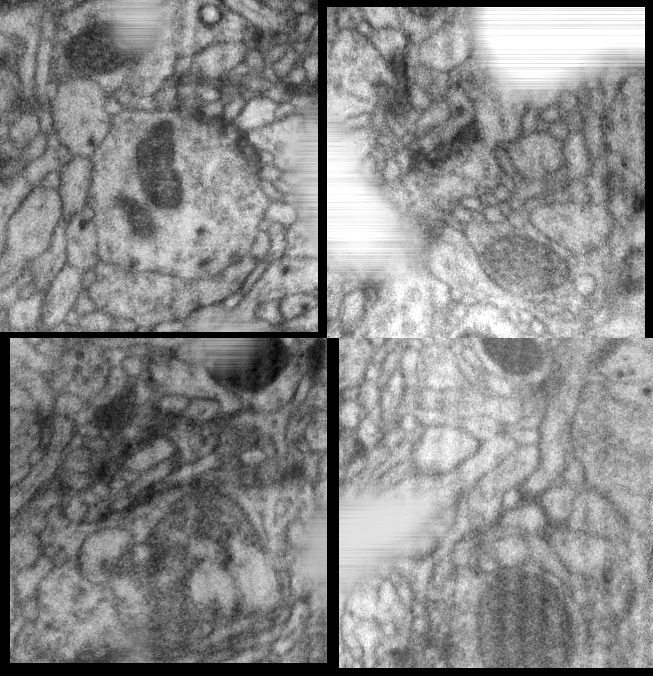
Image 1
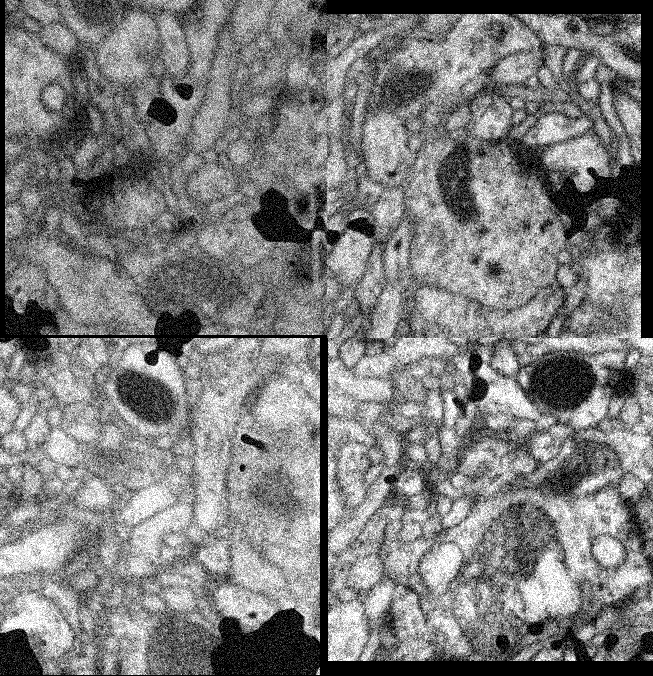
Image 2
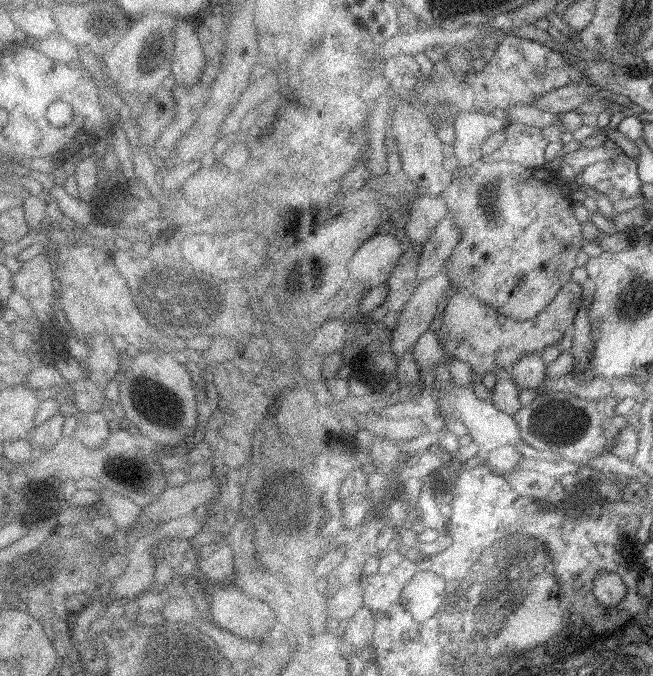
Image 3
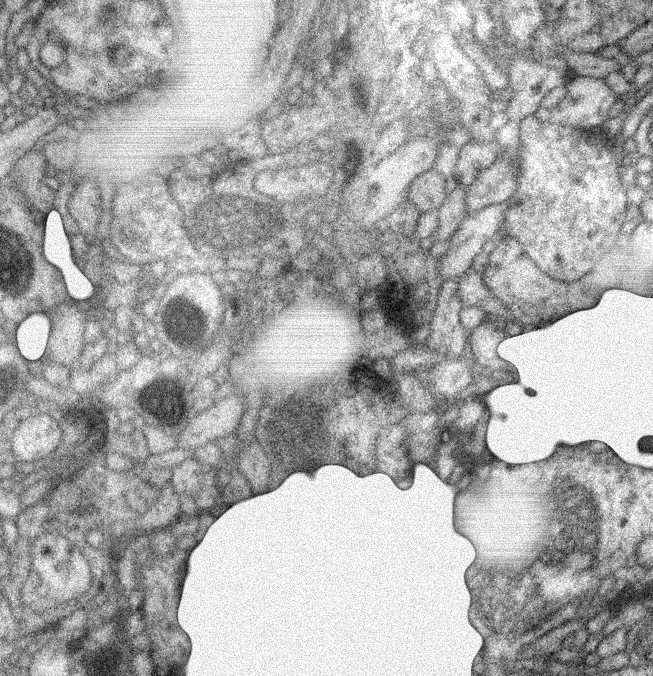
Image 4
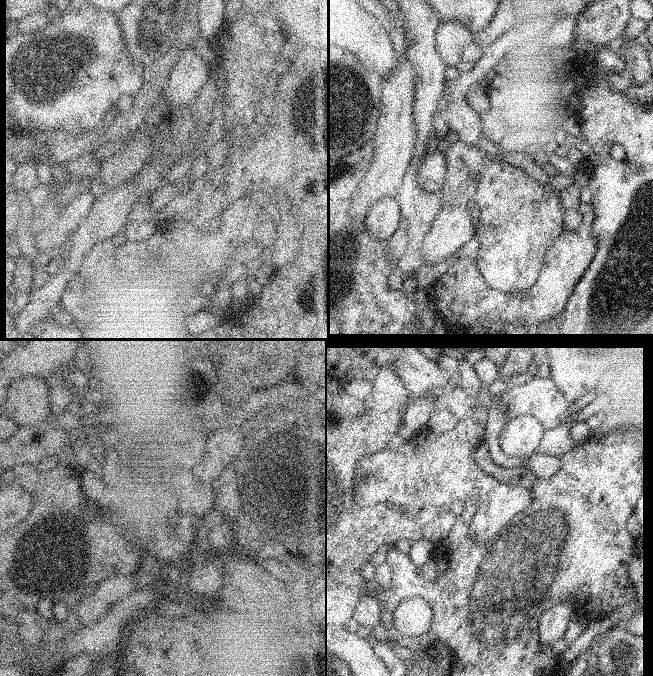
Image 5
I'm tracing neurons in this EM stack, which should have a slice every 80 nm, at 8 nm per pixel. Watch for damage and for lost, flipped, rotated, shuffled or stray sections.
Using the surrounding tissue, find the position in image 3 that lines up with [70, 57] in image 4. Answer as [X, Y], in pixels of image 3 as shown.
[12, 120]

